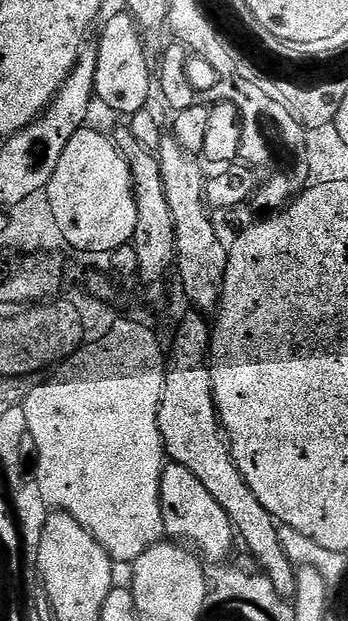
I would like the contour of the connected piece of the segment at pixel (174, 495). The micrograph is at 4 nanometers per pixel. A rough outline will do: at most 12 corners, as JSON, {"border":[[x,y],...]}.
{"border":[[165,464],[164,532],[205,562],[224,563],[234,530],[214,495]]}

